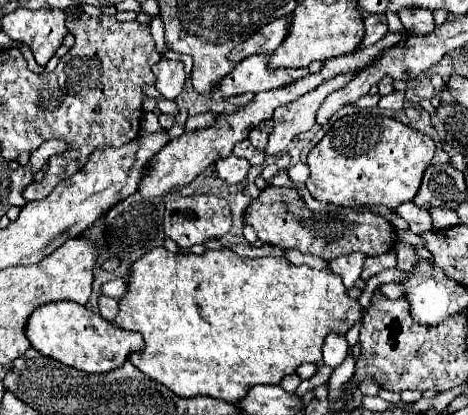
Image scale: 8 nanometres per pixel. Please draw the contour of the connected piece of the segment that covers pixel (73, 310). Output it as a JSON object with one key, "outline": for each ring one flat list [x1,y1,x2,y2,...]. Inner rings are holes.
{"outline":[[51,302,37,308,27,322,27,338,41,354,87,374,117,370,125,364,129,354,145,348,137,332,127,332,101,318,101,314,73,302]]}

